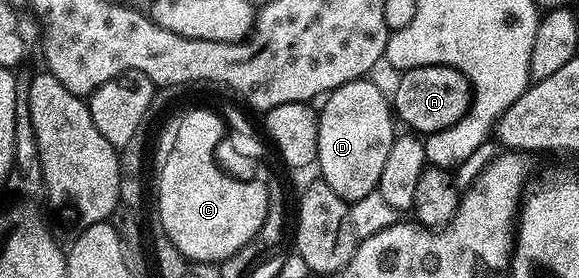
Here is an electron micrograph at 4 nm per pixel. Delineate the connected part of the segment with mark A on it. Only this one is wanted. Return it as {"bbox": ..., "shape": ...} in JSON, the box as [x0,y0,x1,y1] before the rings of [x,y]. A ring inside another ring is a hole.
{"bbox":[391,65,473,135],"shape":[[[428,65],[427,67],[415,67],[406,69],[401,74],[399,85],[391,96],[391,109],[396,120],[405,124],[406,130],[417,135],[438,133],[463,119],[463,115],[469,111],[469,103],[473,99],[473,90],[469,80],[458,69],[452,69],[446,65]]]}

